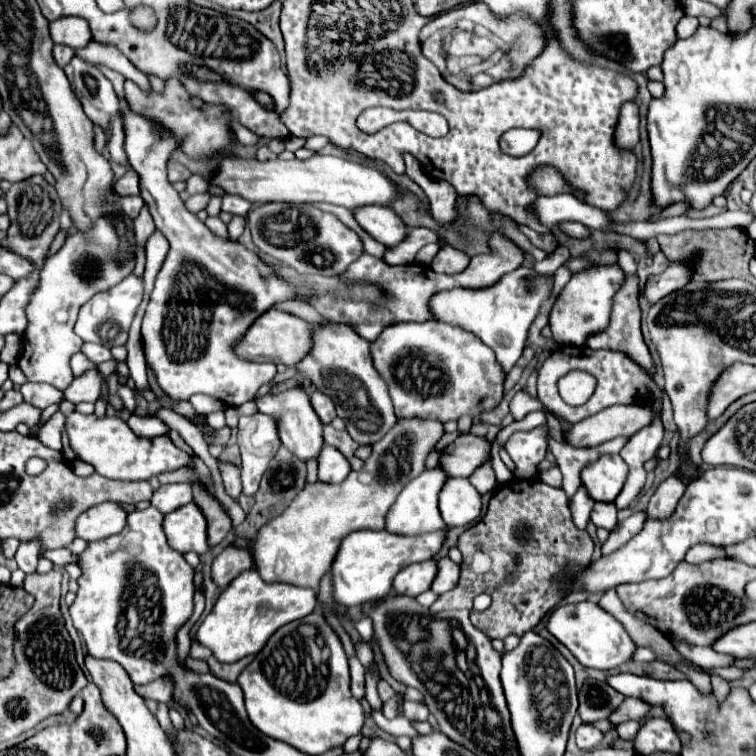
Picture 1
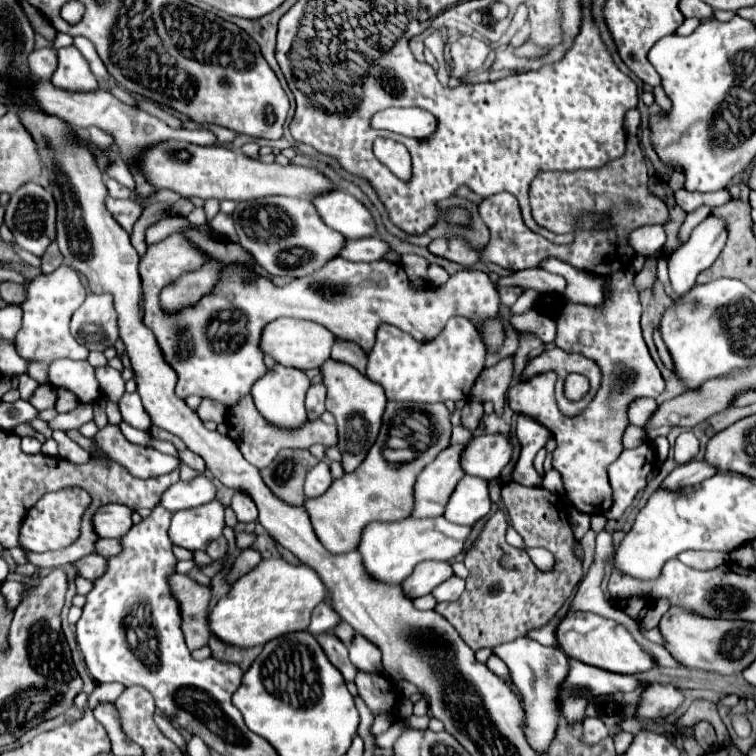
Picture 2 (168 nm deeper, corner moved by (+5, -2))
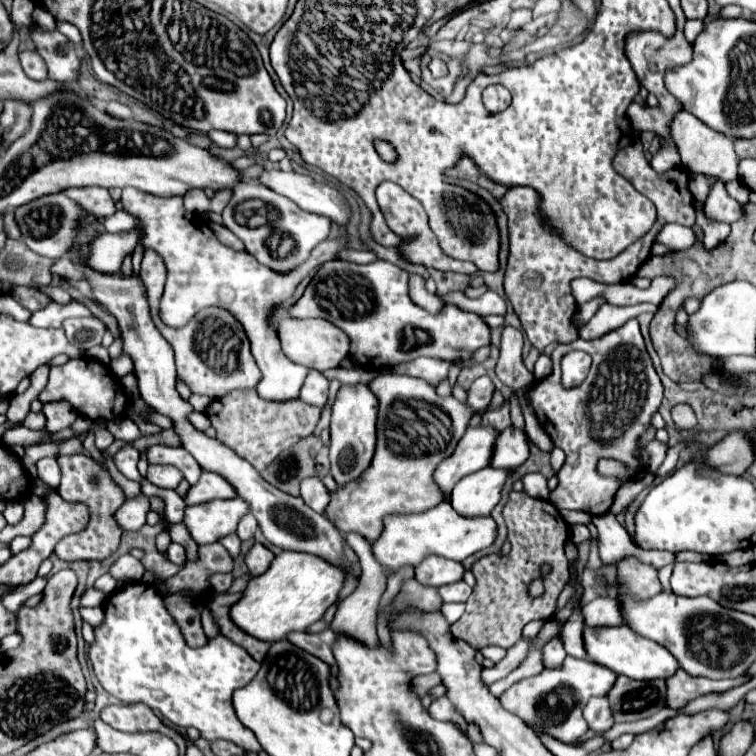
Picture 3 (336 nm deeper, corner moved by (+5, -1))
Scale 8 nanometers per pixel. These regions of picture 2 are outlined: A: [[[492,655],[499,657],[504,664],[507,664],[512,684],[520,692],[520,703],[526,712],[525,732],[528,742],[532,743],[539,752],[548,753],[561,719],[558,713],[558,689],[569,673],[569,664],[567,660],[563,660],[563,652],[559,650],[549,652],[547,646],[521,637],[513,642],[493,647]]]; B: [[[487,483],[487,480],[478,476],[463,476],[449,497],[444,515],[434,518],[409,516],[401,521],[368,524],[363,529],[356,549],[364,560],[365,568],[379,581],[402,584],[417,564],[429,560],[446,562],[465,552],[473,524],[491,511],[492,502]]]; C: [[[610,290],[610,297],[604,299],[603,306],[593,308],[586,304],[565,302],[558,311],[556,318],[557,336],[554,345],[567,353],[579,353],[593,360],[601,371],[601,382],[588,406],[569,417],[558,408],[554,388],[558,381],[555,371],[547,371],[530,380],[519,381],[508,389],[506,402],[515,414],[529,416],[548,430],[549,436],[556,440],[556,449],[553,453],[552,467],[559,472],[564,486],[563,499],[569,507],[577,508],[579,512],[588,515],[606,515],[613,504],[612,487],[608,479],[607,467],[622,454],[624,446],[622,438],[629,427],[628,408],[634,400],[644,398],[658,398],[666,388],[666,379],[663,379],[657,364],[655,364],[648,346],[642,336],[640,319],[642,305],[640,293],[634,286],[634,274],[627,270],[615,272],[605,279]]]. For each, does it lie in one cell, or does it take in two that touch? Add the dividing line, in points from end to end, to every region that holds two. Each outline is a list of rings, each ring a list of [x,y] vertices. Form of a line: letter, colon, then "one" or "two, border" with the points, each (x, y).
A: one
B: two, border (444, 514), (455, 523), (471, 526)
C: one

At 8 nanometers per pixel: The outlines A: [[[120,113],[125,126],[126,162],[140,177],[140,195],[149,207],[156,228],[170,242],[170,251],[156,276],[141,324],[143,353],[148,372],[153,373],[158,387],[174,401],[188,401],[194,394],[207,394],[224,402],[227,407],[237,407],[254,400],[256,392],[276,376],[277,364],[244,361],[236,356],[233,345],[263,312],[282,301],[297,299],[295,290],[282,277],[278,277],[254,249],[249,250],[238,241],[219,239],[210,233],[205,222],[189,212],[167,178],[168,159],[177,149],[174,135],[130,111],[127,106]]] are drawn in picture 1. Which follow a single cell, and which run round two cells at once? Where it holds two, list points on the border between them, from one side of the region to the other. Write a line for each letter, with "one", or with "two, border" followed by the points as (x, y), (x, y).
A: one

